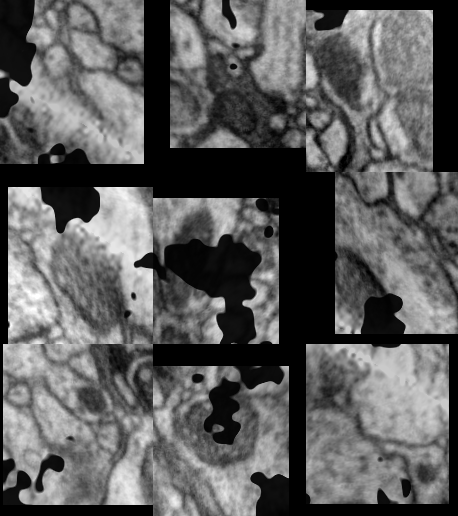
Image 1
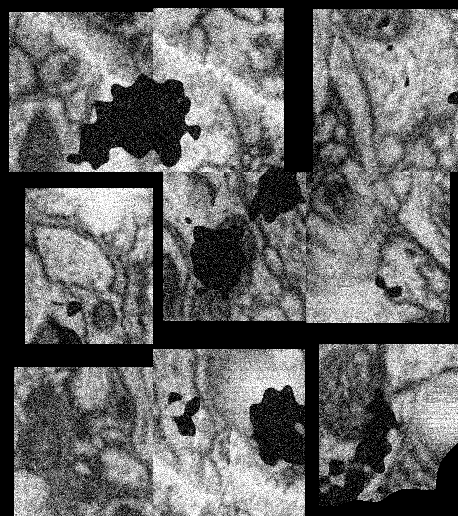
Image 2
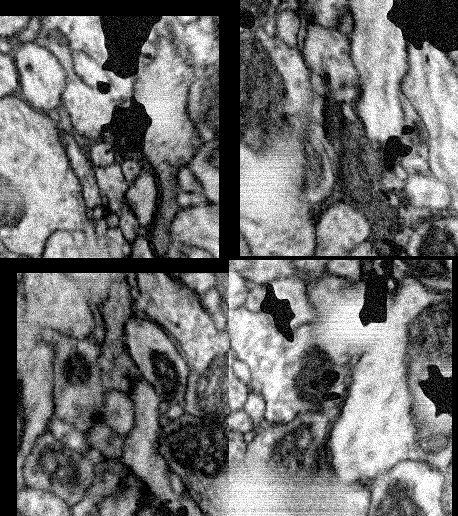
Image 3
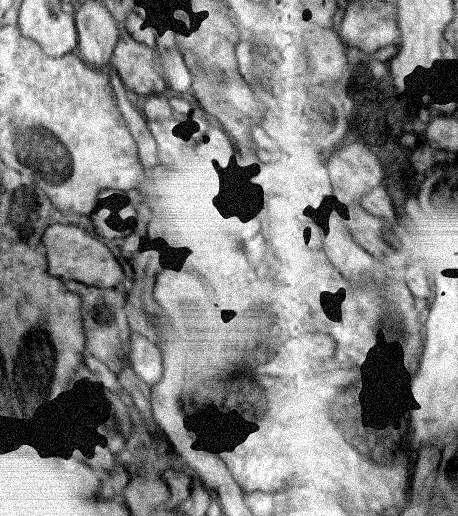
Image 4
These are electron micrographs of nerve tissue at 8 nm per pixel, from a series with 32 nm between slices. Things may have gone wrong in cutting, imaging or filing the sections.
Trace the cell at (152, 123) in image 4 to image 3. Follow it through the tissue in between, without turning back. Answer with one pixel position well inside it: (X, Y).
(112, 185)

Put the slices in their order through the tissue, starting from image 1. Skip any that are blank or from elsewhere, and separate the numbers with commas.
1, 4, 3, 2

